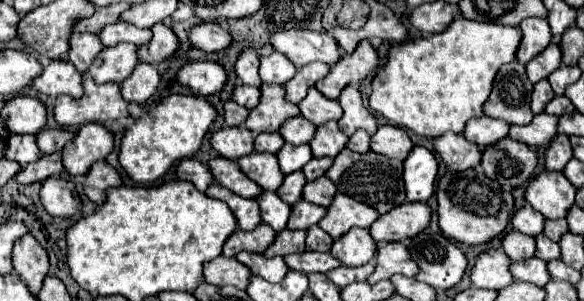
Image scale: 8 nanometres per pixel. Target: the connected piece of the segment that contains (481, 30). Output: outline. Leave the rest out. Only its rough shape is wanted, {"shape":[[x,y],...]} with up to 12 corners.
{"shape":[[458,16],[394,44],[370,108],[426,138],[462,132],[516,26]]}

